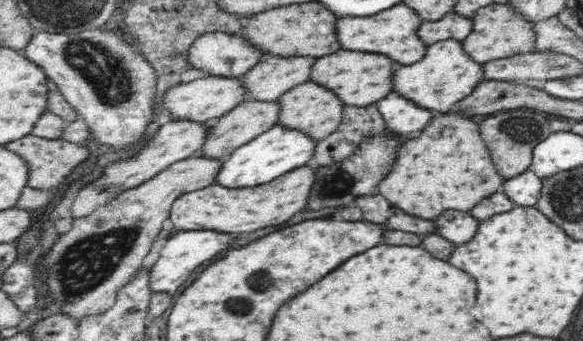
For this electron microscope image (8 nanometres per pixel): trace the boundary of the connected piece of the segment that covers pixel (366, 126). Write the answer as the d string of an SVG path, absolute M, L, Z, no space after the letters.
M376 105L369 107L345 106L339 127L316 145L310 164L331 165L347 159L357 149L359 141L367 135L377 135L387 130L385 120Z

